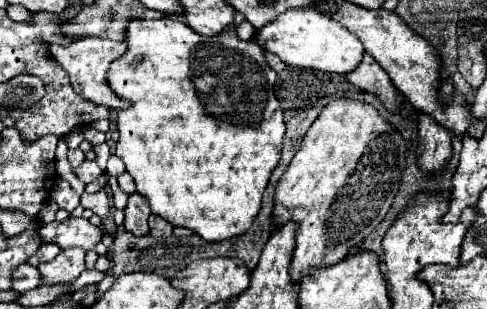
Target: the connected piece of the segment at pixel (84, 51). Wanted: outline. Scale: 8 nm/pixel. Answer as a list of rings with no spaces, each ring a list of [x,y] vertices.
[[[79,37],[69,45],[49,45],[49,53],[51,57],[67,71],[69,79],[71,79],[71,87],[75,93],[79,93],[81,97],[85,97],[87,101],[91,101],[93,105],[105,105],[109,109],[123,109],[127,103],[123,103],[123,99],[119,99],[109,87],[107,87],[107,69],[111,65],[113,59],[121,57],[123,49],[127,45],[119,43],[119,41],[109,41],[109,39],[97,39],[97,37]]]

